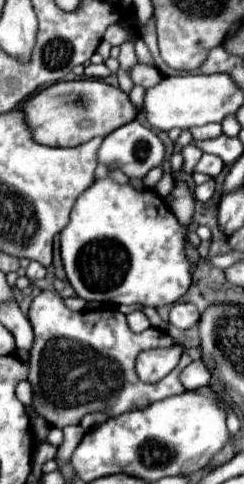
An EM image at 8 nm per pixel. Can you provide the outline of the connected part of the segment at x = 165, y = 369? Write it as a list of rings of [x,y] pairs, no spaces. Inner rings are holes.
[[[176,343],[174,347],[166,347],[166,349],[142,351],[138,355],[138,361],[136,361],[138,377],[146,383],[160,381],[162,377],[166,377],[178,365],[180,355],[182,355],[182,345],[180,343]]]

